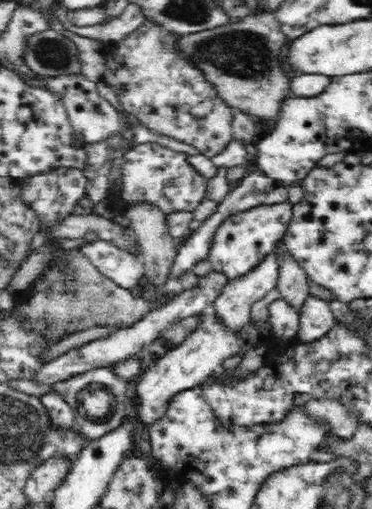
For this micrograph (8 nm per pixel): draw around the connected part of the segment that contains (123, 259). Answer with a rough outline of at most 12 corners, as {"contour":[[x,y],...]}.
{"contour":[[99,238],[81,250],[101,274],[137,291],[141,260]]}

